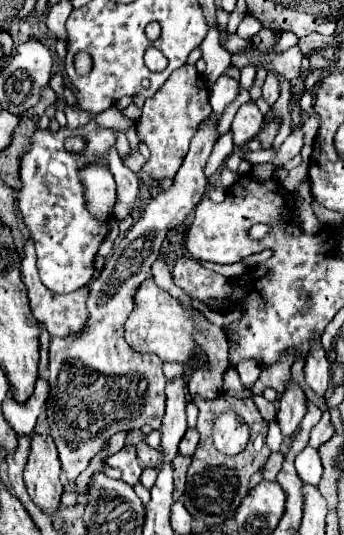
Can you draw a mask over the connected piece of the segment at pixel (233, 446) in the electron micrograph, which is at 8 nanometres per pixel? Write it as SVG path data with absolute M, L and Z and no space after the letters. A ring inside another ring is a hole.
M222 413L214 419L212 441L220 453L236 455L246 449L248 439L250 439L250 429L236 413Z

